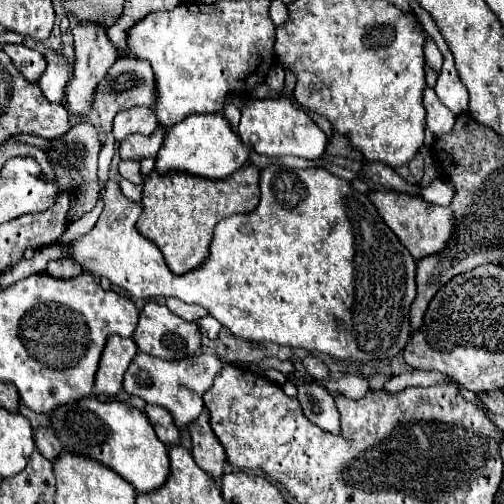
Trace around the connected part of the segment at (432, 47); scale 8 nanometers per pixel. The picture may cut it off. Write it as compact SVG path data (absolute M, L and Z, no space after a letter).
M426 35L426 43L424 43L424 55L426 55L426 63L430 63L432 69L440 71L444 57L442 57L440 49L436 47L436 43L432 41L432 37L428 37L428 35Z

